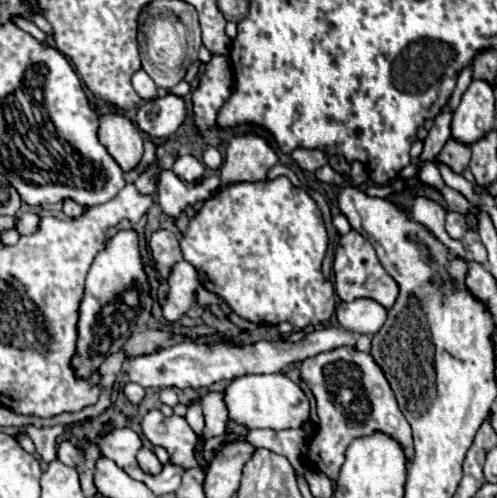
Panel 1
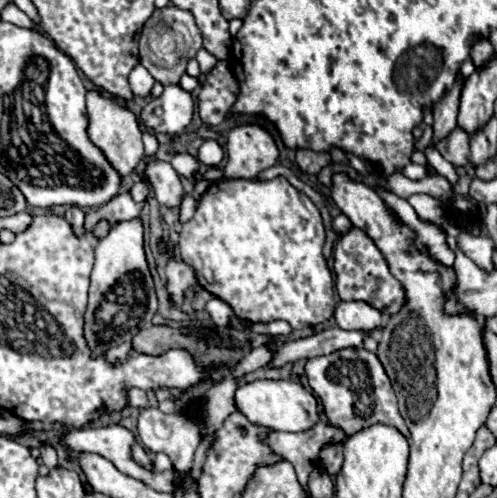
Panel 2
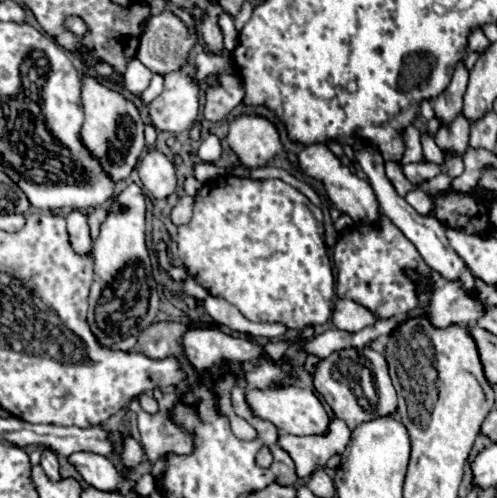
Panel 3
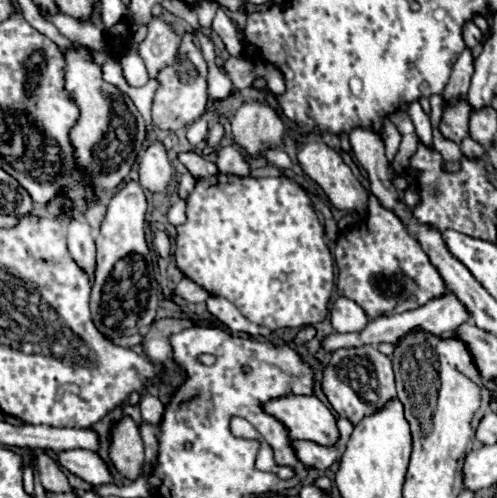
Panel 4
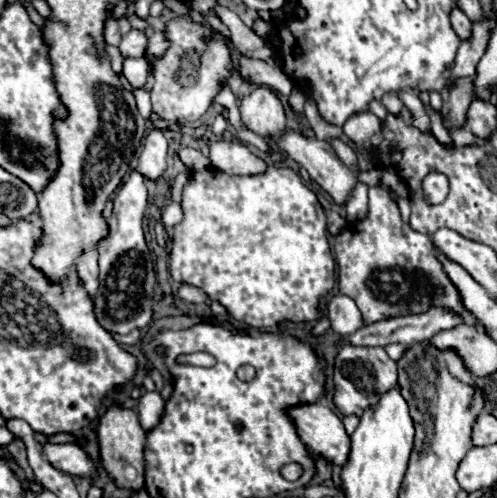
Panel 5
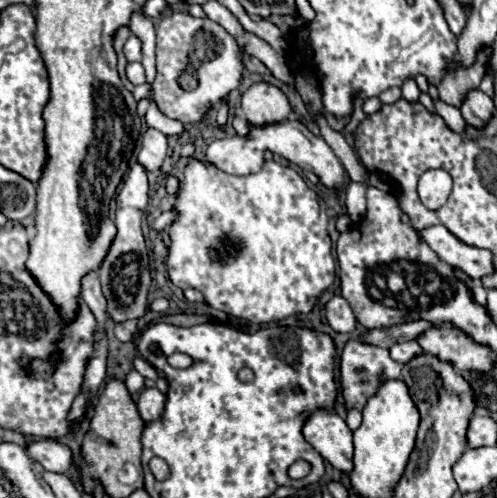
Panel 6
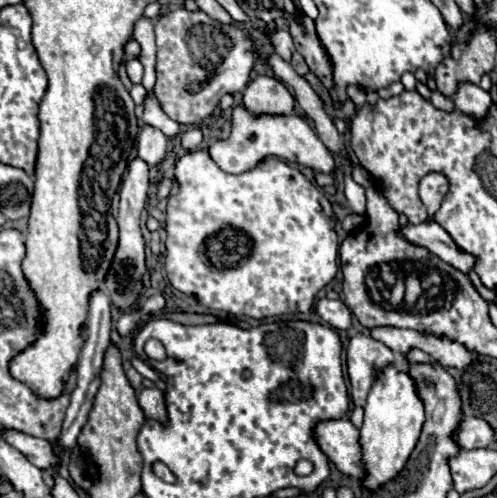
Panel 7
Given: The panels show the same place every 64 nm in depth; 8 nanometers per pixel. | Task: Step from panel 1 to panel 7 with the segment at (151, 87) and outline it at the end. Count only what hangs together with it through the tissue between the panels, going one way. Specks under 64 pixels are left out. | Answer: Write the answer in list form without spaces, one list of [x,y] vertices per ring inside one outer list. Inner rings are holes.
[[[130,58],[130,60],[126,60],[126,72],[128,72],[128,78],[132,80],[132,84],[142,82],[144,68],[142,68],[142,64],[140,64],[138,58]]]

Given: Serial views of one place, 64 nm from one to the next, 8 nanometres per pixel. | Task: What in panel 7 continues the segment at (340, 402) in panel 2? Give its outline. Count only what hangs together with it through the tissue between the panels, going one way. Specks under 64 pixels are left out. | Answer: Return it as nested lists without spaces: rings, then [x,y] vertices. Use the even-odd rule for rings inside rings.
[[[356,334],[354,338],[350,338],[346,366],[350,376],[350,396],[356,406],[366,404],[366,396],[378,372],[394,360],[394,352],[380,340],[364,334]]]

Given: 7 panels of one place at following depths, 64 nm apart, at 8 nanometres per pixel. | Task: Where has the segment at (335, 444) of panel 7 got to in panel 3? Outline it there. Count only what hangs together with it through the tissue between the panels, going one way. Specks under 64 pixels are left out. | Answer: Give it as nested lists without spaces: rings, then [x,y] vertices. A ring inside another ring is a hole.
[[[280,386],[270,390],[252,390],[246,396],[252,412],[262,418],[276,424],[280,434],[294,434],[294,436],[324,436],[328,432],[330,416],[326,414],[322,402],[316,398],[316,394],[308,388],[296,388],[296,386]]]

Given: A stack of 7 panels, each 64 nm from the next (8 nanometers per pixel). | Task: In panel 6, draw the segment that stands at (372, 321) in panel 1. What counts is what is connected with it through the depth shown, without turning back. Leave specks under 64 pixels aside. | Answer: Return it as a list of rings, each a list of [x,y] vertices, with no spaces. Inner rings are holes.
[[[334,296],[330,302],[326,302],[324,312],[326,312],[326,320],[334,332],[354,332],[356,314],[342,296]]]

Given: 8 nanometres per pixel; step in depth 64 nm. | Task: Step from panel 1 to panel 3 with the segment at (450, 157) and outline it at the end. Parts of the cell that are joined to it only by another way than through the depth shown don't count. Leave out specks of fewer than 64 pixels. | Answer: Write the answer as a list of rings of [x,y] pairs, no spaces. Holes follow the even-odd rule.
[[[460,112],[452,124],[442,124],[440,130],[436,132],[436,144],[442,150],[452,150],[456,154],[464,154],[468,148],[468,130],[470,130],[470,120]]]

